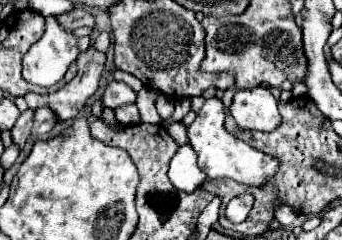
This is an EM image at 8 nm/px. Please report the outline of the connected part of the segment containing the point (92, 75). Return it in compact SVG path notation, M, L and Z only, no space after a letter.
M90 45L88 51L78 55L78 59L76 59L76 65L78 65L76 77L70 83L66 83L64 89L50 93L50 95L26 93L24 99L26 99L28 107L38 109L42 105L50 105L58 113L60 121L74 119L80 113L80 109L86 105L88 97L92 97L94 91L98 89L98 81L104 71L104 63L106 63L106 53L102 53L94 45Z

